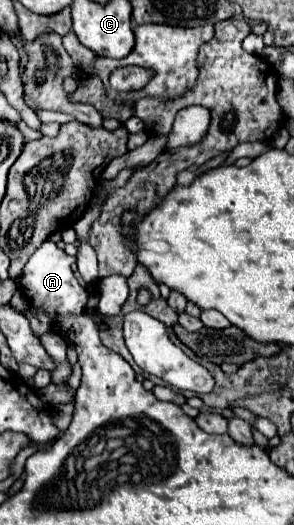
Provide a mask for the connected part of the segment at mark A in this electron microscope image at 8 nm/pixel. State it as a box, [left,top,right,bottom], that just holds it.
[19,240,87,322]

